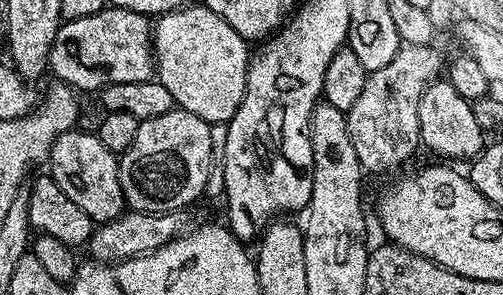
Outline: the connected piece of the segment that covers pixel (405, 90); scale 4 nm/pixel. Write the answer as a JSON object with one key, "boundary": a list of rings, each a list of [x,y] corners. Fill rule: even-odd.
{"boundary":[[[405,44],[397,51],[395,58],[383,66],[383,70],[375,70],[365,77],[363,94],[359,94],[359,102],[347,113],[351,142],[355,146],[355,154],[359,154],[362,169],[373,172],[385,172],[396,164],[401,164],[416,148],[422,147],[421,127],[419,126],[419,102],[427,90],[427,86],[438,79],[443,72],[441,56],[428,44]]]}

